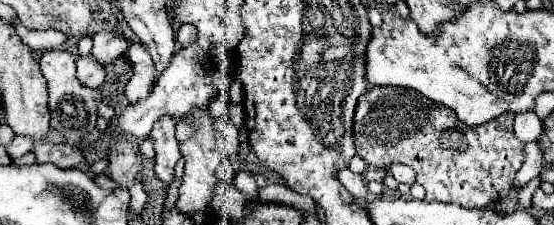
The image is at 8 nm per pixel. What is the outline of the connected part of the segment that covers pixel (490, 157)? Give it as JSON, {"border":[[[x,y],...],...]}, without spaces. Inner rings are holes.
{"border":[[[376,86],[370,88],[366,94],[362,94],[362,98],[358,100],[352,130],[354,130],[356,154],[366,164],[374,168],[390,168],[390,164],[394,162],[412,166],[416,172],[416,182],[426,190],[426,200],[454,202],[464,208],[484,208],[508,196],[514,174],[524,162],[524,144],[516,140],[512,132],[512,124],[514,124],[514,114],[506,112],[496,120],[470,128],[458,122],[458,116],[450,112],[450,108],[438,106],[436,102],[422,98],[414,90]]]}

